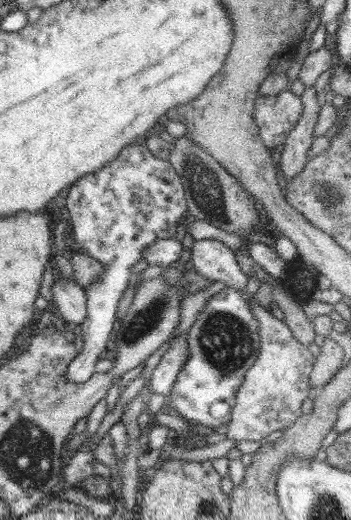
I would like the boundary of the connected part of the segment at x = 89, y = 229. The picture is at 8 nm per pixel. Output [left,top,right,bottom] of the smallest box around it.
[65,142,187,383]

